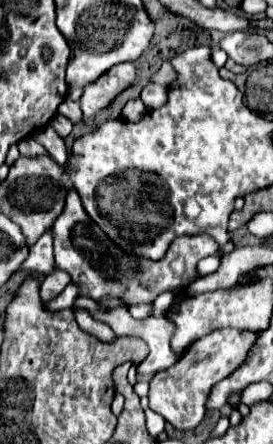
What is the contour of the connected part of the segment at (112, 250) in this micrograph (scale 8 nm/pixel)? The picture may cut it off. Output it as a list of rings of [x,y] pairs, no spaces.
[[[69,185],[67,193],[67,207],[63,215],[55,221],[53,227],[55,235],[55,265],[71,275],[71,279],[79,285],[81,295],[89,299],[105,299],[117,297],[125,305],[139,305],[139,303],[153,303],[157,295],[163,291],[181,291],[187,289],[197,279],[197,263],[217,253],[218,245],[209,235],[185,235],[177,237],[165,255],[157,261],[149,257],[129,255],[119,245],[111,243],[111,239],[103,233],[103,229],[89,219],[77,191]]]

